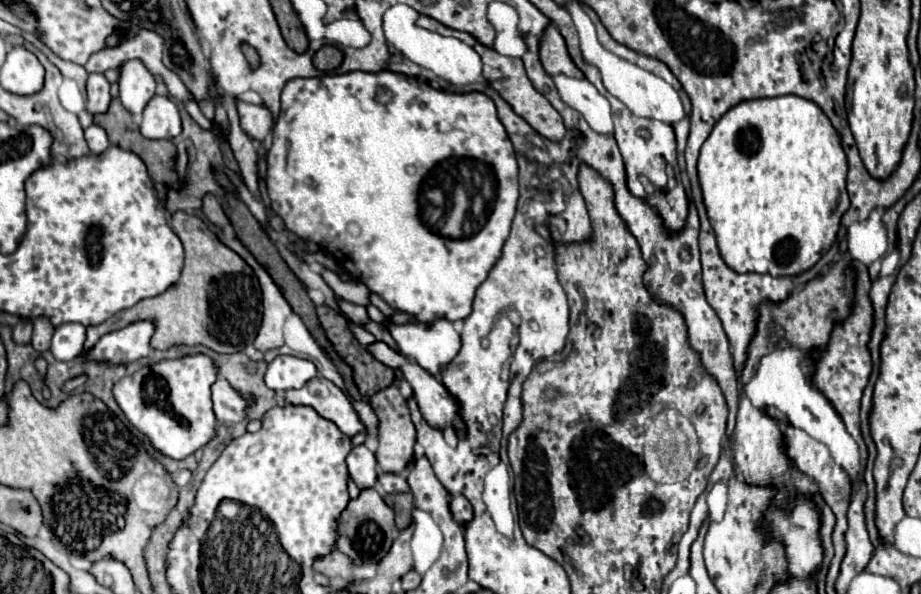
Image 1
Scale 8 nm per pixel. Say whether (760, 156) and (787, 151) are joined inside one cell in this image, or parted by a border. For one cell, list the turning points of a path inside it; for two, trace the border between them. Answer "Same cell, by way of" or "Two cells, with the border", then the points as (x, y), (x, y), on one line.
Same cell, by way of (774, 152)

